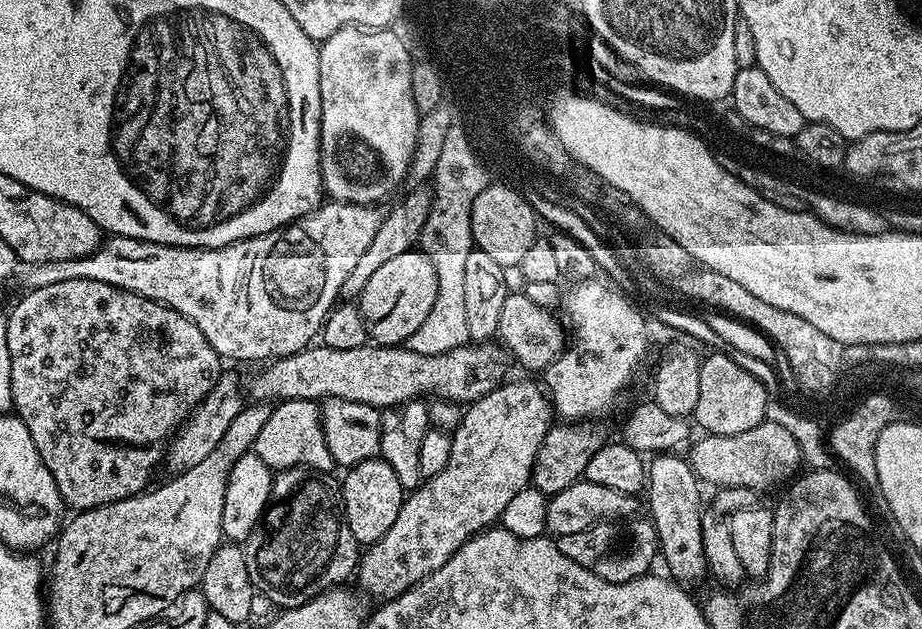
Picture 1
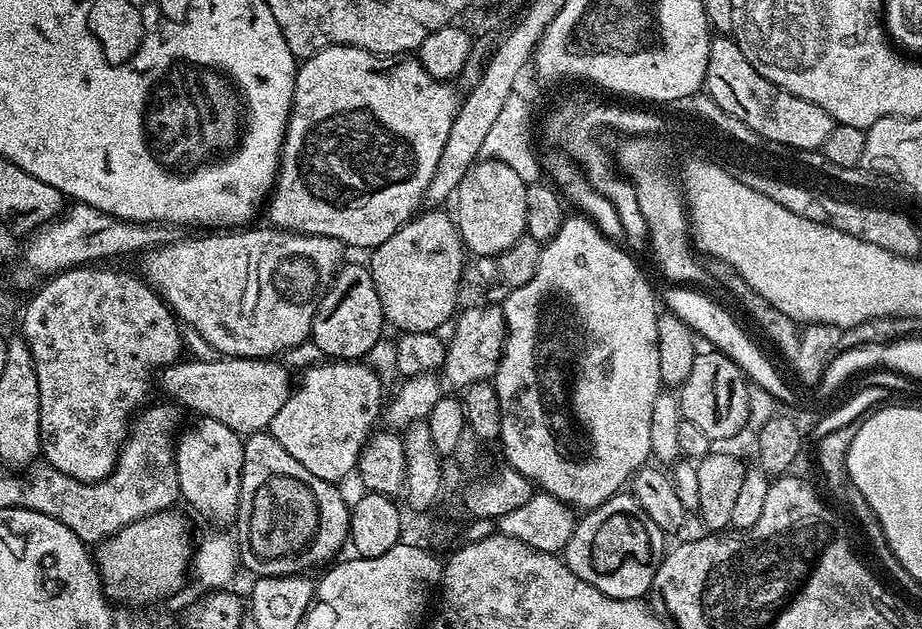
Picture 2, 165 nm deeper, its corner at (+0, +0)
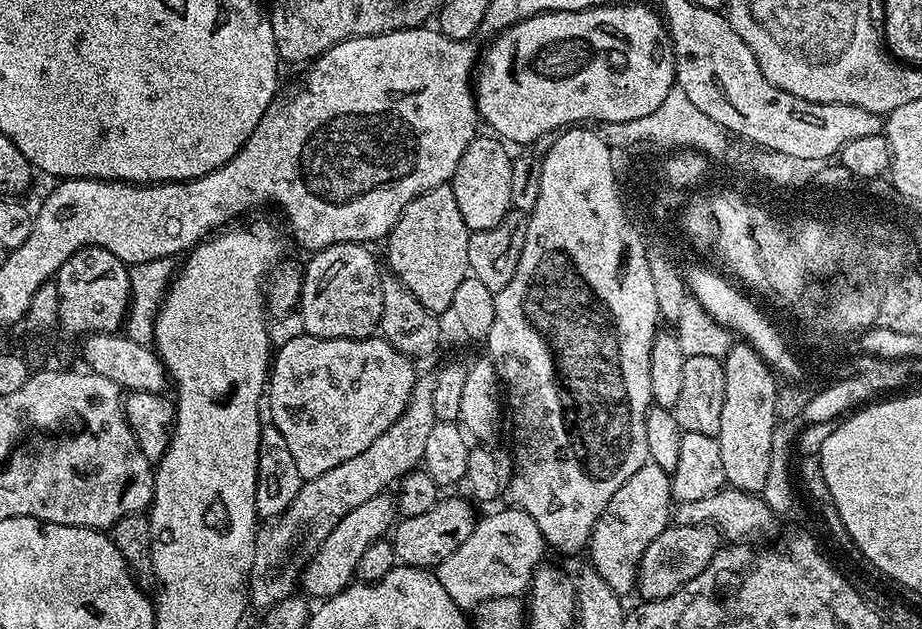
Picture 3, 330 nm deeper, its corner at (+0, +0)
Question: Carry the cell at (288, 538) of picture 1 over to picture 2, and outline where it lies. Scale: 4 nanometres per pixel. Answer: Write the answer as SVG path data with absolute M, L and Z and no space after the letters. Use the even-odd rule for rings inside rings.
M265 430L262 432L250 432L243 437L244 442L244 457L242 458L242 486L240 487L240 497L238 498L238 510L236 511L236 522L234 525L234 539L238 549L238 560L241 565L244 564L253 572L253 577L261 576L294 576L297 574L307 573L308 568L312 568L315 564L320 564L323 560L331 561L336 551L340 547L345 547L348 535L348 518L350 515L349 501L344 501L344 496L339 491L337 485L326 482L322 478L310 474L310 470L306 470L306 466L302 466L302 462L298 462L294 458L290 458L290 454L286 454L286 450L280 443L278 438L274 438L272 433Z

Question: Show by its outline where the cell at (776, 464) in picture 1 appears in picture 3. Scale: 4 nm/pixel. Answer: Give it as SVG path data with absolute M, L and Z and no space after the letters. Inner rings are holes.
M682 524L669 526L650 542L646 554L642 554L640 569L636 575L636 588L644 600L661 600L674 594L690 578L698 578L702 570L714 558L714 554L722 547L719 527L711 524Z

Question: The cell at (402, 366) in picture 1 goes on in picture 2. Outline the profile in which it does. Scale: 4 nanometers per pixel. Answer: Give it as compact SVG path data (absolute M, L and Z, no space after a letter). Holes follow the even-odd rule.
M230 356L217 358L212 361L184 358L163 369L158 376L158 384L164 387L164 392L169 401L175 402L181 409L196 412L197 417L209 416L222 426L230 426L230 430L241 434L262 432L267 429L269 422L286 406L286 398L294 390L294 380L288 377L288 372L272 358L241 358Z

